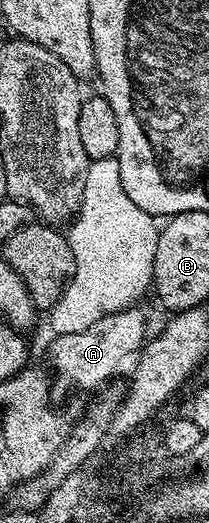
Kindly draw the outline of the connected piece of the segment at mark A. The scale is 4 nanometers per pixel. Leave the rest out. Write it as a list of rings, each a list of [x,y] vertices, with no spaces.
[[[141,308],[120,310],[111,316],[103,316],[103,320],[95,320],[95,324],[83,332],[59,334],[52,340],[54,342],[49,346],[49,358],[53,361],[52,373],[56,385],[58,382],[61,386],[74,386],[77,390],[93,390],[96,386],[103,385],[145,345],[145,314]]]

